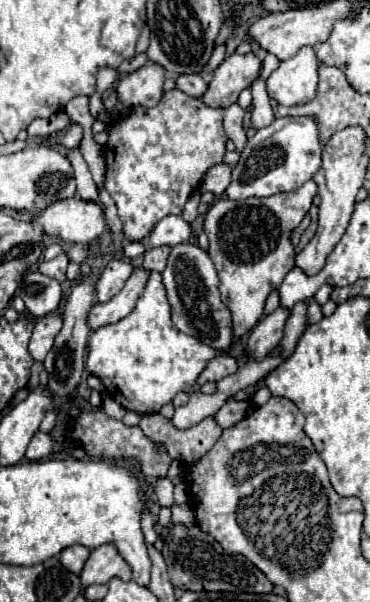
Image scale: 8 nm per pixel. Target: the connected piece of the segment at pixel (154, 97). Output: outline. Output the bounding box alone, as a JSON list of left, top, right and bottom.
[116,62,164,108]

